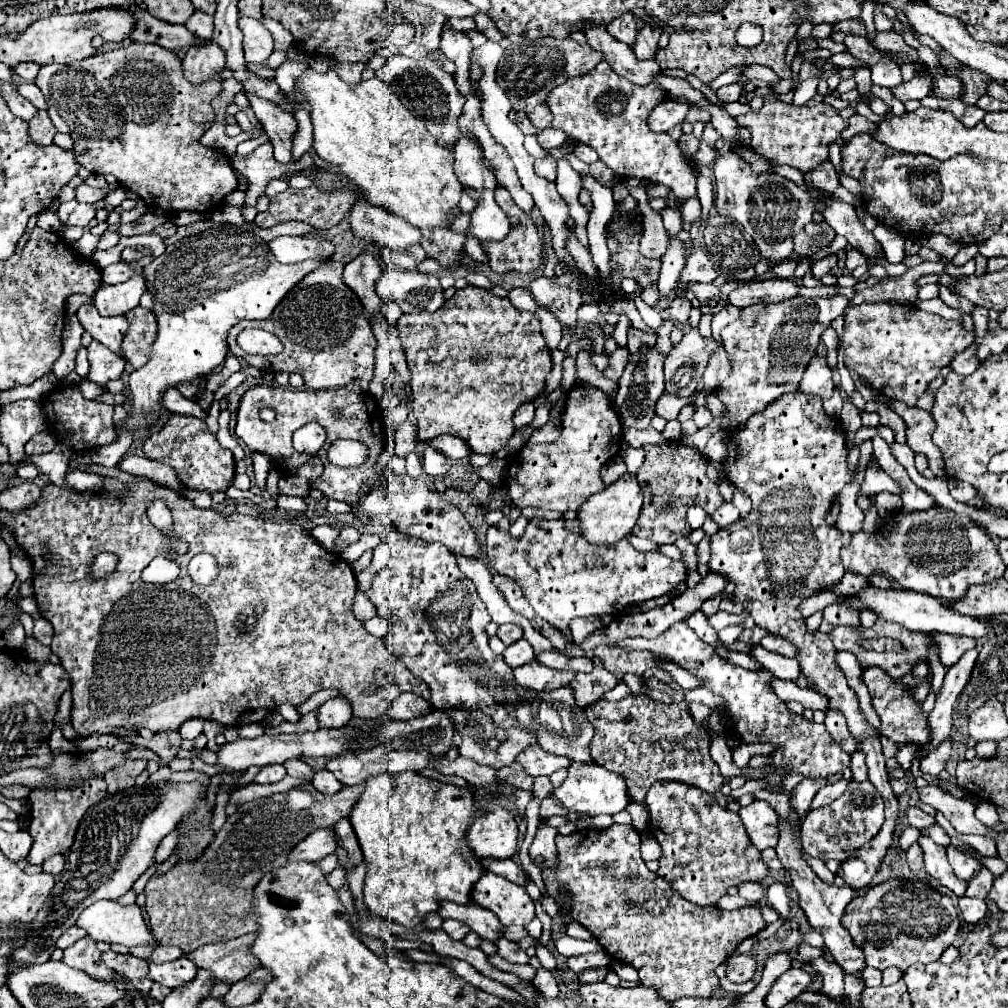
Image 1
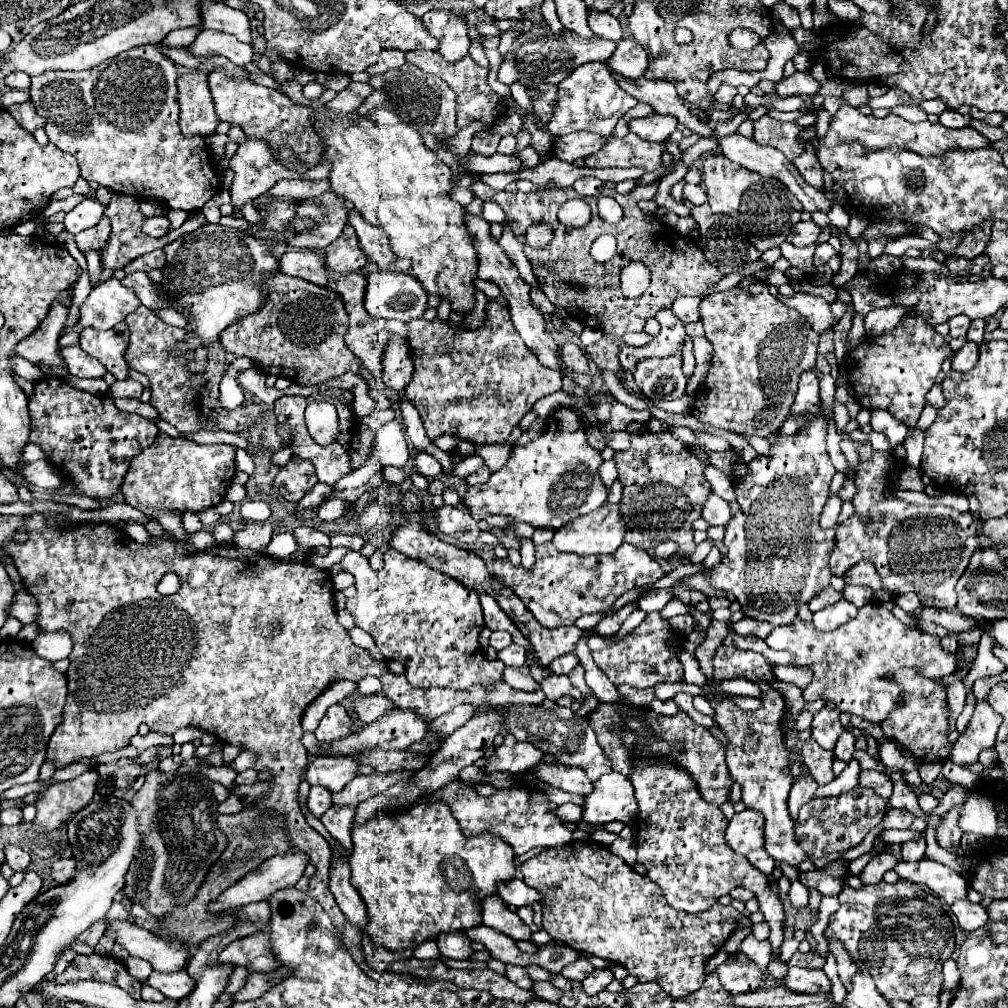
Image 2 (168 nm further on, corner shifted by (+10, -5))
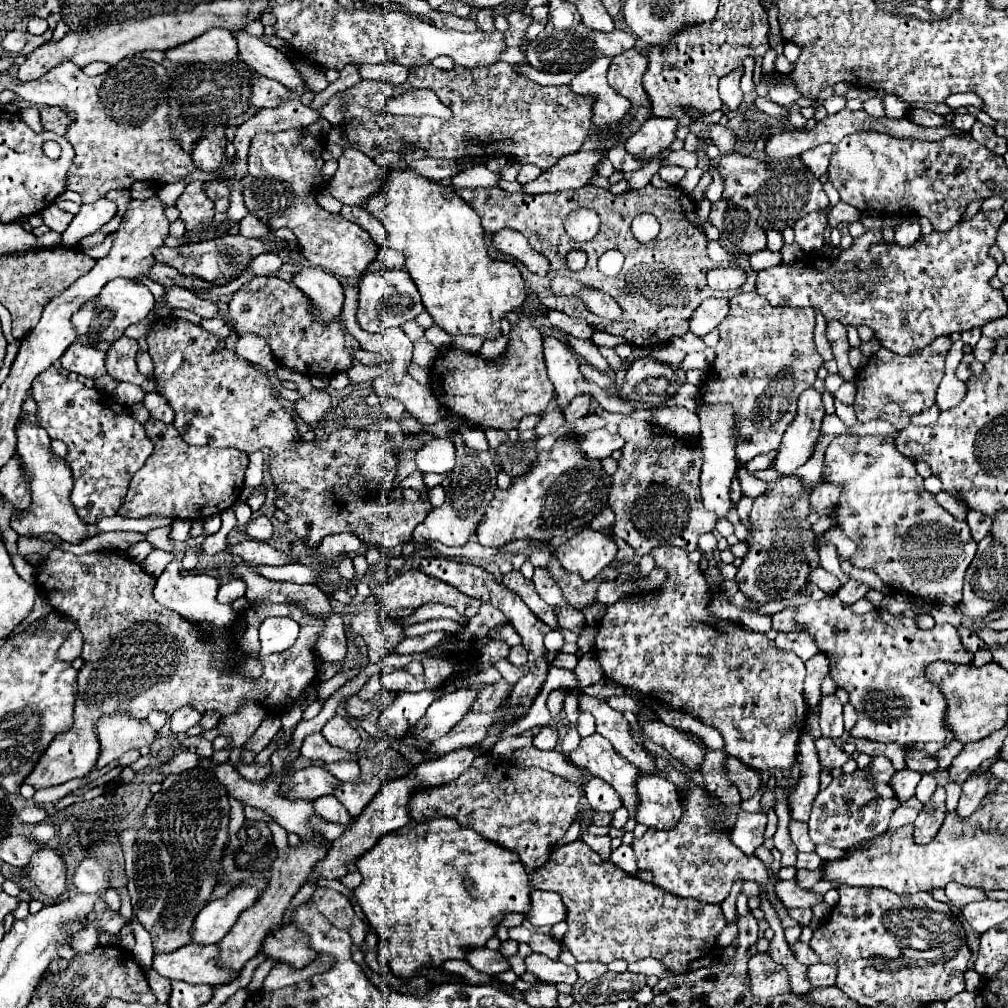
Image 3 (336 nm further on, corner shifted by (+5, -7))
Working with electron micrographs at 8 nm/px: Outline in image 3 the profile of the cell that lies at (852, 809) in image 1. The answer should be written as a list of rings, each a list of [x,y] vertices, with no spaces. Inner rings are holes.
[[[857,769],[851,775],[841,775],[831,781],[829,787],[821,789],[813,801],[811,819],[809,819],[809,837],[815,845],[831,845],[839,849],[851,849],[867,839],[887,831],[889,817],[897,809],[899,801],[893,795],[889,783],[877,783]]]

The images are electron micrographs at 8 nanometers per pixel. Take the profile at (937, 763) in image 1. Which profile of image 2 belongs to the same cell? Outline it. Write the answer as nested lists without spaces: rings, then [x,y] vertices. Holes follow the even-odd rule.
[[[982,637],[978,643],[978,657],[974,659],[974,667],[972,671],[964,677],[964,685],[966,689],[972,689],[974,681],[978,677],[988,677],[988,675],[1000,675],[1006,667],[994,657],[994,653],[990,651],[992,639],[990,637]]]

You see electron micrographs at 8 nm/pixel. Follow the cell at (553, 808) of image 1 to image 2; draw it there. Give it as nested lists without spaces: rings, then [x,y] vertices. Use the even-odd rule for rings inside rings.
[[[564,803],[556,809],[558,817],[562,817],[566,823],[576,823],[580,821],[580,807],[574,805],[574,803]]]

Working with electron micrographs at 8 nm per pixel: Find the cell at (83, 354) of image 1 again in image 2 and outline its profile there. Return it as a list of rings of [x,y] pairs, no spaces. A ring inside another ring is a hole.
[[[52,303],[50,313],[42,321],[40,329],[20,341],[20,345],[16,345],[16,353],[34,365],[38,363],[38,355],[40,361],[46,365],[64,365],[58,353],[58,337],[66,323],[66,317],[68,317],[68,309],[60,303]]]

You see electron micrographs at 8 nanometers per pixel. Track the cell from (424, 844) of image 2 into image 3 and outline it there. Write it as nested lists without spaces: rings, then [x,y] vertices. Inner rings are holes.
[[[437,817],[437,819],[429,819],[425,823],[411,823],[395,833],[389,833],[389,835],[383,835],[367,853],[363,853],[355,863],[357,863],[357,869],[359,873],[363,875],[363,881],[361,885],[355,889],[355,897],[357,897],[357,903],[361,905],[367,921],[377,929],[379,933],[379,939],[381,939],[381,949],[383,953],[387,955],[387,961],[393,969],[395,975],[399,977],[405,977],[405,979],[411,979],[415,977],[419,971],[417,969],[423,969],[425,965],[435,965],[439,967],[443,961],[447,959],[463,959],[463,947],[483,947],[485,941],[495,935],[499,923],[503,921],[503,915],[505,913],[511,913],[511,911],[517,911],[517,913],[523,913],[529,909],[529,891],[531,891],[531,885],[529,885],[529,877],[523,869],[523,863],[517,859],[517,853],[509,851],[509,849],[503,849],[495,843],[489,843],[487,839],[483,837],[477,837],[473,831],[467,831],[461,827],[457,827],[459,823],[451,817]]]

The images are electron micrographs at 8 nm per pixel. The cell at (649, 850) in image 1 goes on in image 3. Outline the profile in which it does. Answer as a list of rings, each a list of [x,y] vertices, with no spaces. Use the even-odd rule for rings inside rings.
[[[619,845],[613,853],[611,853],[611,861],[619,867],[619,869],[623,869],[623,871],[627,871],[629,875],[635,875],[637,873],[637,861],[635,861],[635,855],[633,855],[633,849],[631,849],[631,845]]]

